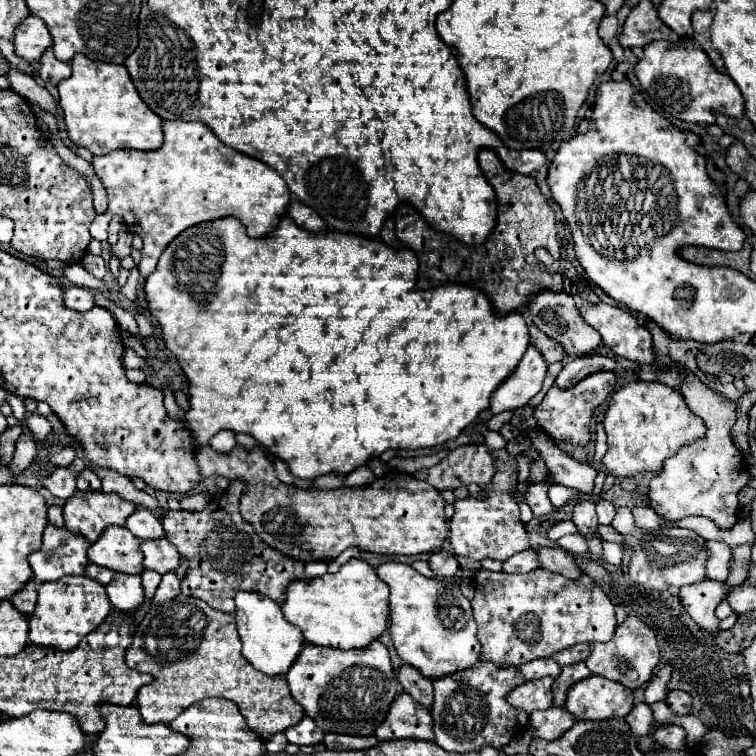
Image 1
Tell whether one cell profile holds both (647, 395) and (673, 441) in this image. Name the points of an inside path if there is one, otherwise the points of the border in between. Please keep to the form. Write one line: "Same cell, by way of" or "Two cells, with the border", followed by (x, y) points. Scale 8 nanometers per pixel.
Same cell, by way of (662, 418)

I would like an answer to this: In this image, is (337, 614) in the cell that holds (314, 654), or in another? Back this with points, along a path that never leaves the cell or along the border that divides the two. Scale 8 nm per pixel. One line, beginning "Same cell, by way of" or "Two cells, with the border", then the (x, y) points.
Two cells, with the border (305, 642), (348, 650), (367, 647), (369, 642), (379, 639)

